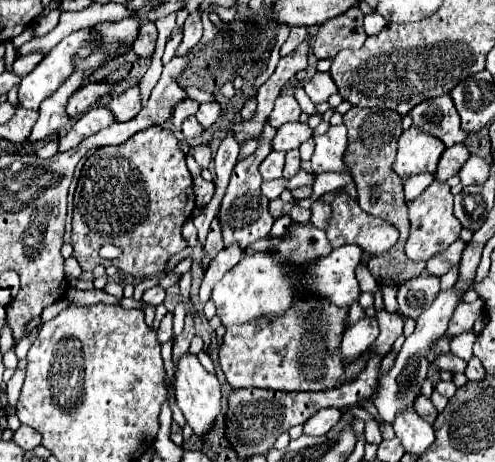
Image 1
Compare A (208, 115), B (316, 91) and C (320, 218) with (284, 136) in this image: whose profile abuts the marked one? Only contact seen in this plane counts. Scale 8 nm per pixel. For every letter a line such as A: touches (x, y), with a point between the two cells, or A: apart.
A: apart
B: apart
C: apart

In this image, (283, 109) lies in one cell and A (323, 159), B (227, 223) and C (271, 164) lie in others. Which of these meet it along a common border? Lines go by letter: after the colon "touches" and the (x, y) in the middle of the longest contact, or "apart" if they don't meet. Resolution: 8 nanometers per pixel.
A: apart
B: touches (270, 124)
C: apart

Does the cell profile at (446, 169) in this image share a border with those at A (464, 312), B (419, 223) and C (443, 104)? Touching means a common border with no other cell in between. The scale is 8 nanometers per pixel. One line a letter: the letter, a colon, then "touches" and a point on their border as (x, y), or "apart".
A: apart
B: touches (440, 180)
C: touches (455, 143)

